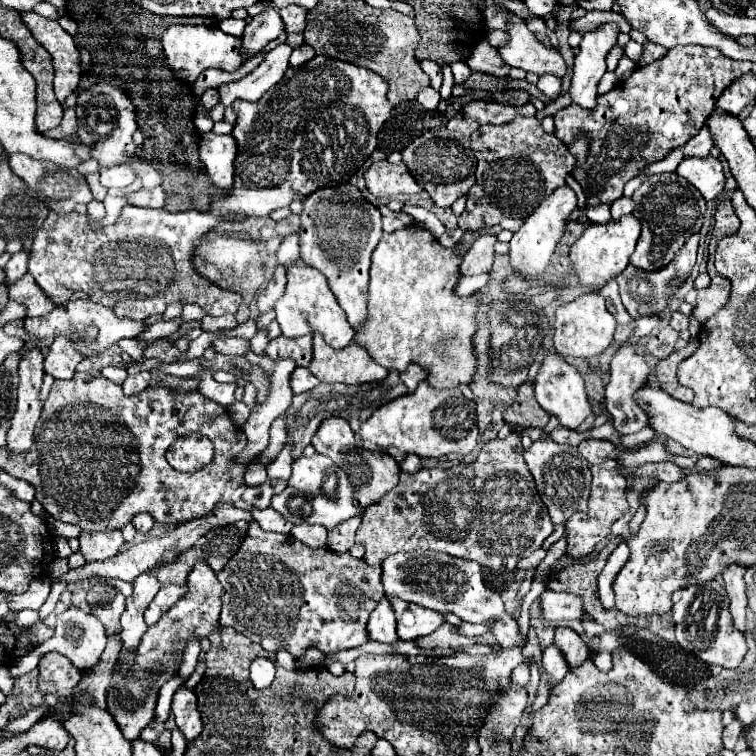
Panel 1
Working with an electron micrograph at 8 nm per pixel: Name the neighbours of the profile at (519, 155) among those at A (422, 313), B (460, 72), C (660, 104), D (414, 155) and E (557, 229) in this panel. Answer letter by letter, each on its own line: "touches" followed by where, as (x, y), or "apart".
A: touches (443, 245)
B: apart
C: touches (560, 139)
D: touches (474, 152)
E: touches (544, 200)

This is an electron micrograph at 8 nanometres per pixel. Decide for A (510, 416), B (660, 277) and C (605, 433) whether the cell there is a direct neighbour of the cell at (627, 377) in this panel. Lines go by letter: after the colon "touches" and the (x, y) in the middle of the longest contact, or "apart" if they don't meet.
A: apart
B: touches (646, 315)
C: touches (614, 428)

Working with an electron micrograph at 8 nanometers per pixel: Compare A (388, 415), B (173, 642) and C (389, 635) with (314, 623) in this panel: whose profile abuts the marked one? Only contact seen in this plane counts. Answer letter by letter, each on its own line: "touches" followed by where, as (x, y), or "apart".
A: apart
B: touches (220, 596)
C: touches (370, 614)

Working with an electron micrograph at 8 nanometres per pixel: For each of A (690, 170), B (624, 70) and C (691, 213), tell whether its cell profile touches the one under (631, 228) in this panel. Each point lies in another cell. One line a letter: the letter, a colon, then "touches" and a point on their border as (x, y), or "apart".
A: apart
B: apart
C: touches (638, 236)

